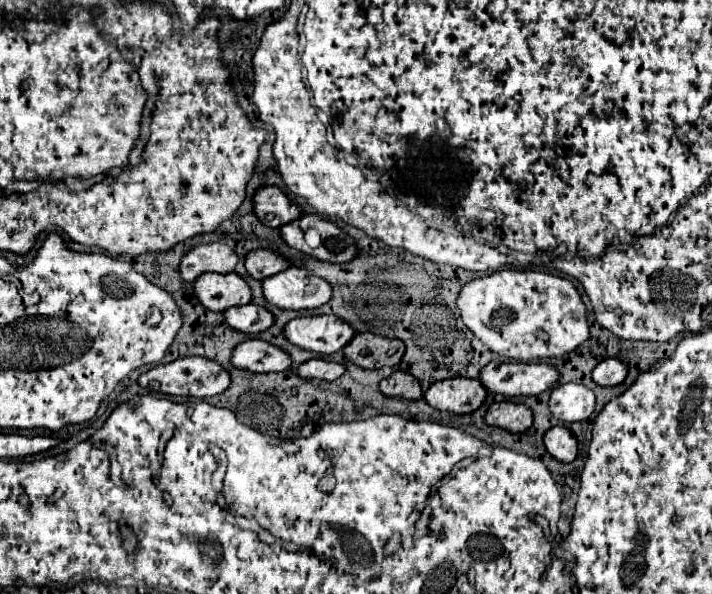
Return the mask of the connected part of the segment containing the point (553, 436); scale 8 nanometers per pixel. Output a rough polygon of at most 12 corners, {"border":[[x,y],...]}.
{"border":[[551,427],[543,441],[549,455],[575,461],[577,439],[567,427]]}

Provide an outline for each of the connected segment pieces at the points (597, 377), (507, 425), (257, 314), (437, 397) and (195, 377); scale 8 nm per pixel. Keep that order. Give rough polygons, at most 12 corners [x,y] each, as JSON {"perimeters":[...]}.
{"perimeters":[[[605,359],[593,369],[593,381],[601,387],[619,385],[627,365]],[[511,401],[493,403],[485,423],[523,433],[533,413]],[[253,303],[229,307],[227,325],[241,333],[261,333],[273,315]],[[479,379],[433,383],[423,397],[433,409],[467,415],[487,391]],[[183,357],[139,377],[149,391],[219,395],[229,373],[207,357]]]}

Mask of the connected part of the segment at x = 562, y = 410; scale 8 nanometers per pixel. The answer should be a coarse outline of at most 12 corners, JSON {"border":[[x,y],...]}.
{"border":[[559,385],[549,397],[561,423],[585,421],[595,407],[593,391]]}

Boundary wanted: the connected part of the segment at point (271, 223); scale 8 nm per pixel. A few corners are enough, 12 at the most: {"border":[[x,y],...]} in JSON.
{"border":[[259,187],[253,211],[267,227],[301,217],[279,187]]}

